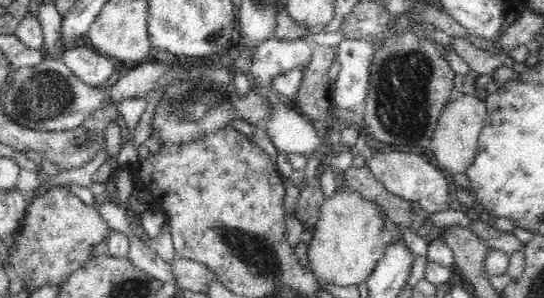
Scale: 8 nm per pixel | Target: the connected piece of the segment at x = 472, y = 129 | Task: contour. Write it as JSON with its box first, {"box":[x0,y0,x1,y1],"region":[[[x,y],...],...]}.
{"box":[430,94,487,175],"region":[[[474,94],[458,96],[445,105],[441,115],[438,117],[438,124],[430,146],[437,159],[438,167],[443,165],[443,169],[453,173],[453,175],[455,173],[466,173],[467,168],[475,159],[478,150],[478,139],[487,119],[487,106],[485,104],[483,99],[478,99]]]}

